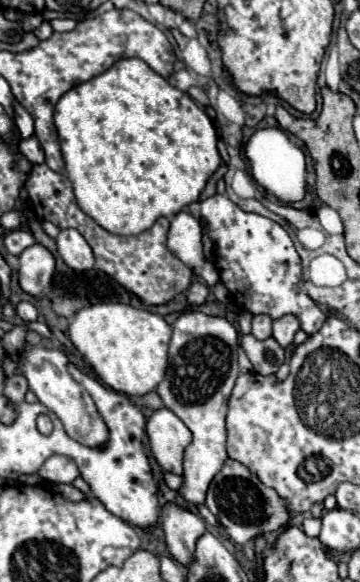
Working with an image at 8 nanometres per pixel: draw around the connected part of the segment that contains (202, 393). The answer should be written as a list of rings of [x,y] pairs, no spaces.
[[[200,311],[184,313],[172,325],[168,371],[156,387],[164,405],[176,413],[192,431],[194,439],[184,451],[184,473],[178,495],[194,507],[204,505],[214,475],[222,469],[226,455],[226,409],[238,379],[238,333],[224,317],[208,317]]]

